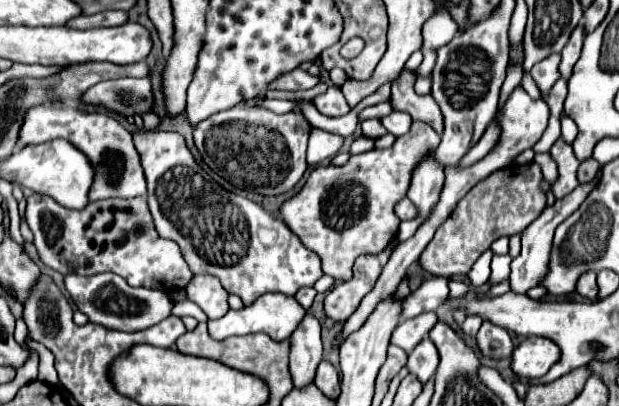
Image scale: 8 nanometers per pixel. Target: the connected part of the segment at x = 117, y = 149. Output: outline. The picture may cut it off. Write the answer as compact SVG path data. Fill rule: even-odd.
M33 107L29 109L25 123L21 127L21 137L19 145L37 145L45 143L51 139L67 139L73 143L79 151L83 151L93 169L93 189L89 189L89 199L111 199L111 197L121 197L121 199L133 199L133 197L143 197L147 193L147 183L143 177L143 169L133 145L131 133L113 117L101 115L101 113L85 113L73 107Z

